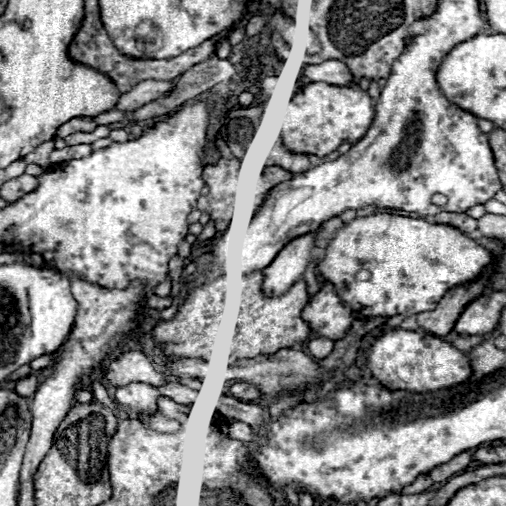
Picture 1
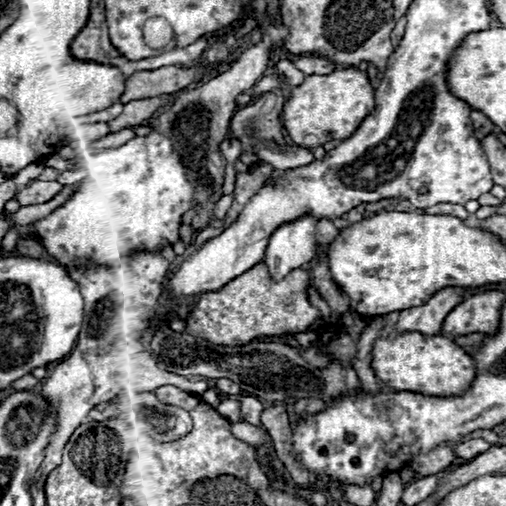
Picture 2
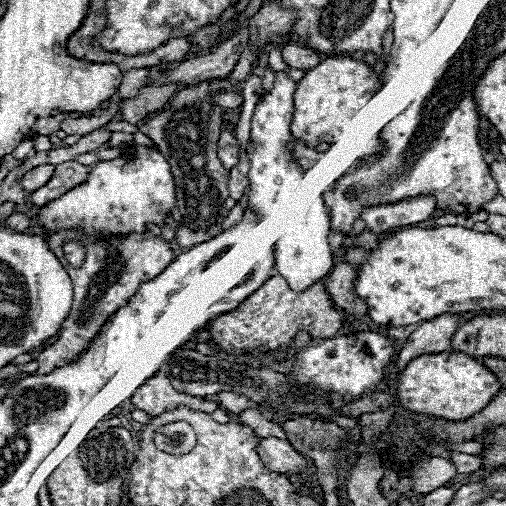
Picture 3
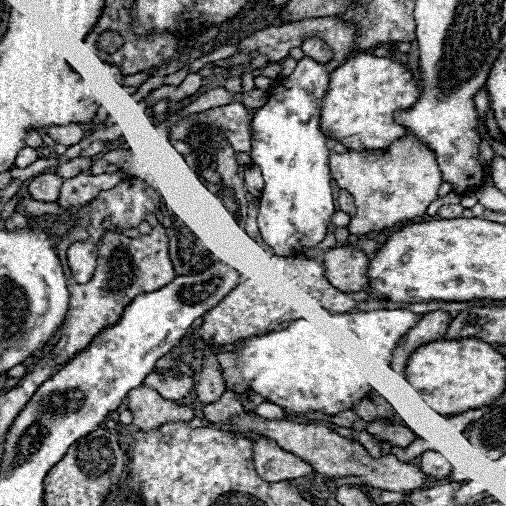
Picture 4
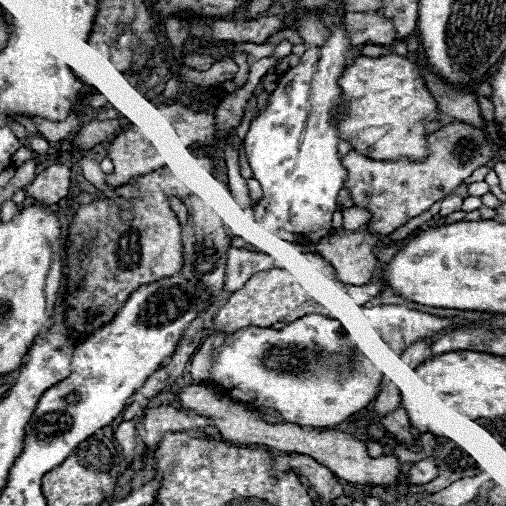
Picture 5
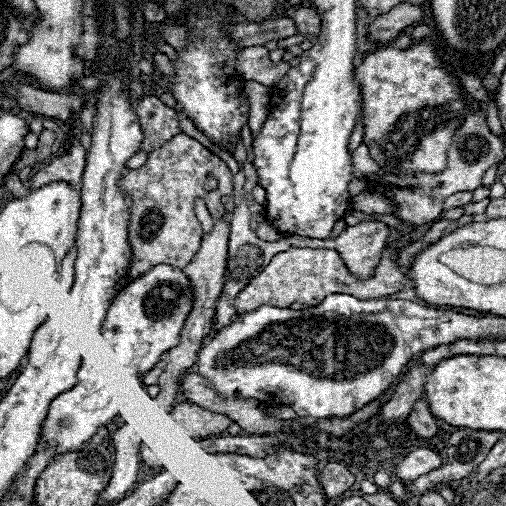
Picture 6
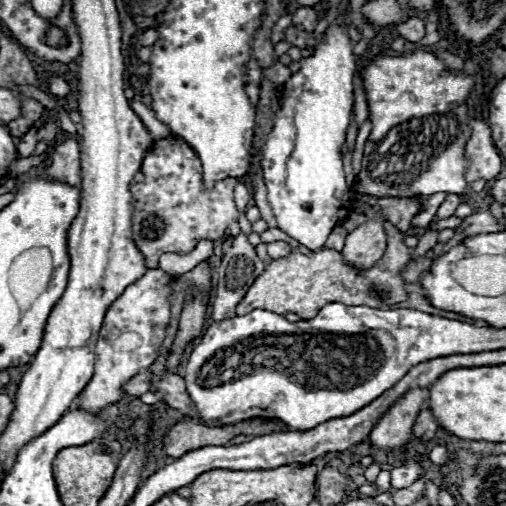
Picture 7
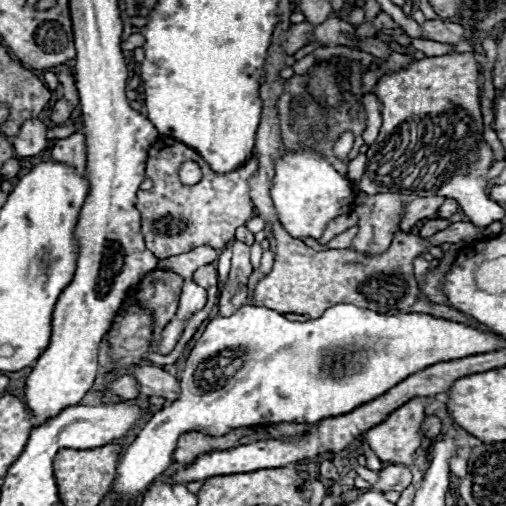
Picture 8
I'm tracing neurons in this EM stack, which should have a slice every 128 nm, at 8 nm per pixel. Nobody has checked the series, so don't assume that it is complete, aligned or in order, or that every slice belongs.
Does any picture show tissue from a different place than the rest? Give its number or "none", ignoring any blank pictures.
none

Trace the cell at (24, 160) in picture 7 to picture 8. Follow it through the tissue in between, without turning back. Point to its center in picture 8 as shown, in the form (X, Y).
(10, 170)

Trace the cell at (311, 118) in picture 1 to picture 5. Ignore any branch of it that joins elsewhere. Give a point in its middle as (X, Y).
(389, 91)

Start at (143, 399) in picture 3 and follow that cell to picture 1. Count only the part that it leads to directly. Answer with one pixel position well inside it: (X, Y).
(133, 366)

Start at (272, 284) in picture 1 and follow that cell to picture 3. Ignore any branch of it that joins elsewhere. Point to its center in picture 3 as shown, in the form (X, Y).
(279, 191)

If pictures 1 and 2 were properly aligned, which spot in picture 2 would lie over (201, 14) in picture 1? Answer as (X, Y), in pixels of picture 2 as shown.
(207, 11)

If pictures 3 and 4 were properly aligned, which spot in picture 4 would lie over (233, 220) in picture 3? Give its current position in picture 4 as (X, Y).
(250, 214)

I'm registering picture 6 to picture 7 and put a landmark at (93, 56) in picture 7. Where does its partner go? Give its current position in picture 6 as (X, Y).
(100, 49)

